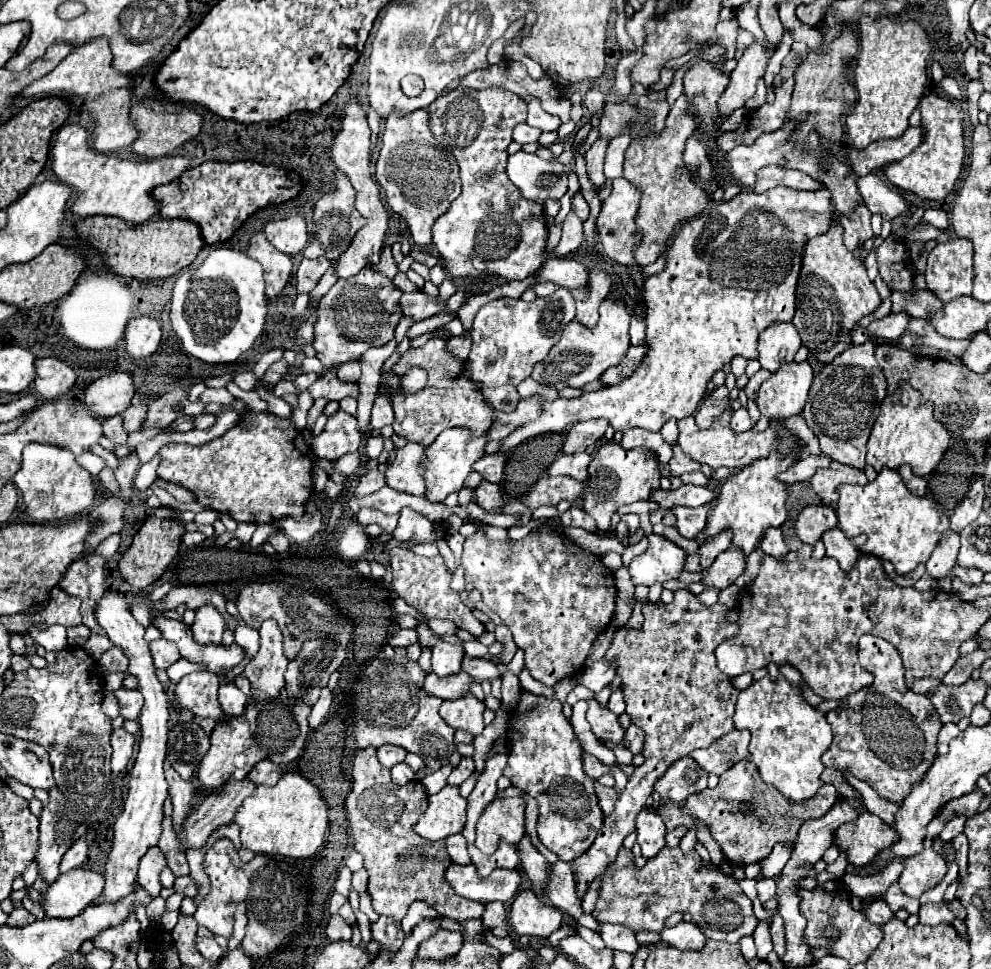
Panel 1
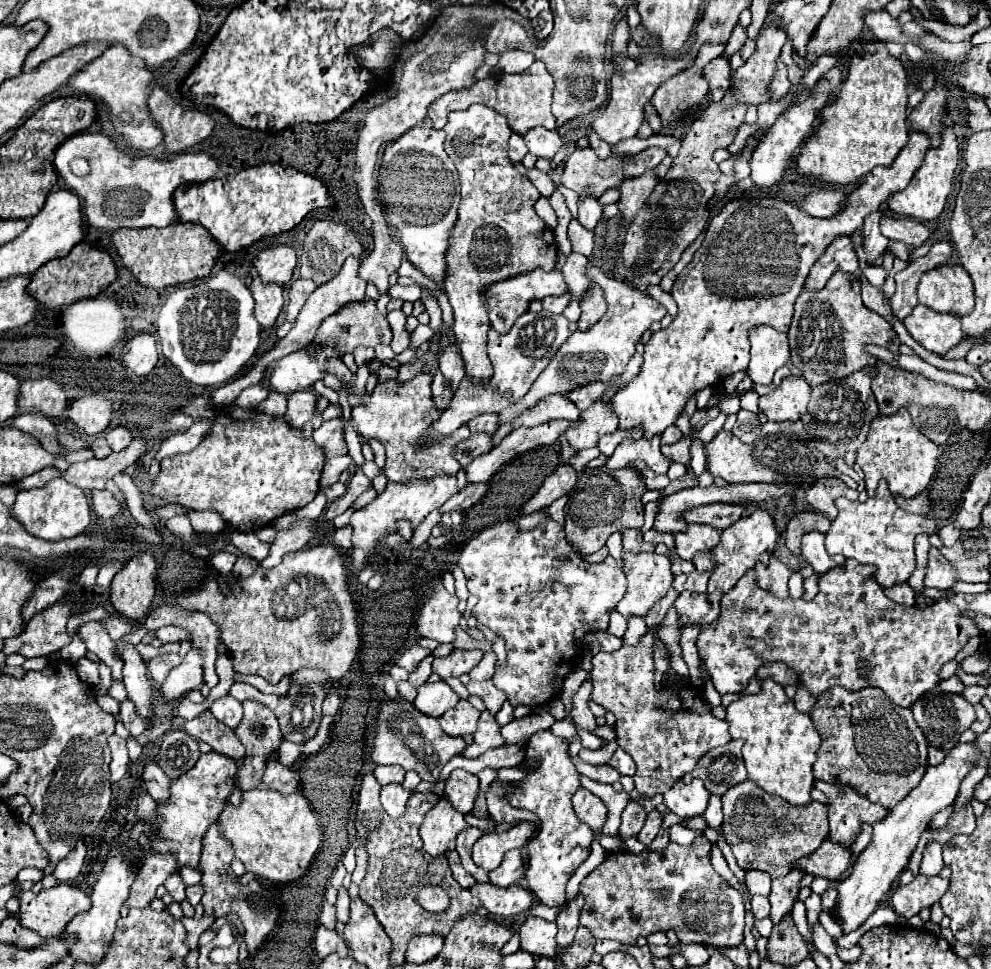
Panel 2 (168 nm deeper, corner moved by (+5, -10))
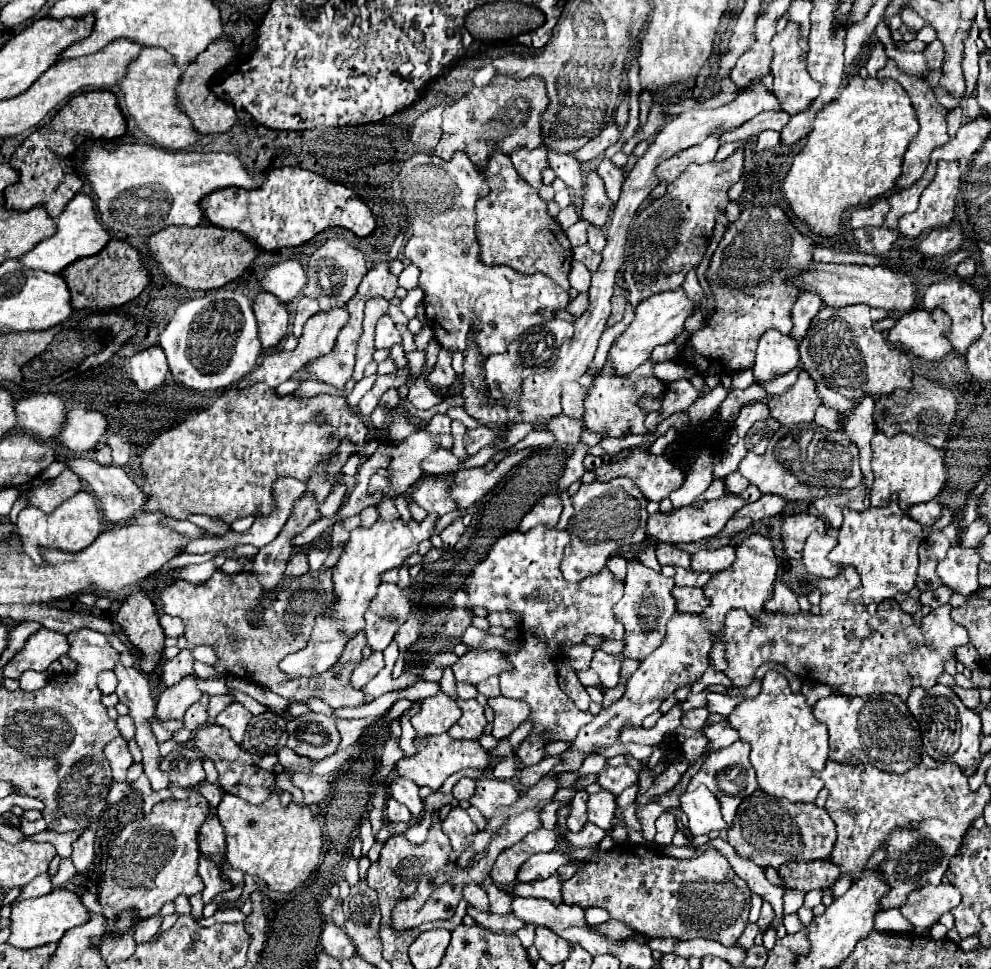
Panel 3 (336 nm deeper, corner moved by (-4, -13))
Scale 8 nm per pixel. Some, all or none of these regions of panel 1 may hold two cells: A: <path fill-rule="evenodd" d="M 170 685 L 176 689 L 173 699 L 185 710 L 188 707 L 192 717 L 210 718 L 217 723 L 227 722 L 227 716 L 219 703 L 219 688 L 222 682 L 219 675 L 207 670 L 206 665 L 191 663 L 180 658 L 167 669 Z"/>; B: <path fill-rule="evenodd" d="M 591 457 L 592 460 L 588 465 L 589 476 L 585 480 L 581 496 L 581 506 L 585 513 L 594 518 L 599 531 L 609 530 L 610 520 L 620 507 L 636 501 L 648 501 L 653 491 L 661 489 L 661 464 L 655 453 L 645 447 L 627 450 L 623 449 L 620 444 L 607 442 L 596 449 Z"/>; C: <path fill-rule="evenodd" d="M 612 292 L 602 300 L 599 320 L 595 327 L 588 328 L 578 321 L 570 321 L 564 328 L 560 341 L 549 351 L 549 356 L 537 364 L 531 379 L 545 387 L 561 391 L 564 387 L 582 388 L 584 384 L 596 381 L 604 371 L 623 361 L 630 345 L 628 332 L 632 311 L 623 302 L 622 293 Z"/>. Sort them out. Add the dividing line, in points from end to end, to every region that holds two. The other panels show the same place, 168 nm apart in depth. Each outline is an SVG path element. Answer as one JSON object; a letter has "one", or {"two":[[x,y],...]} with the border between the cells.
{"A":{"two":[[206,670],[189,672],[173,685]]},"B":"one","C":"one"}

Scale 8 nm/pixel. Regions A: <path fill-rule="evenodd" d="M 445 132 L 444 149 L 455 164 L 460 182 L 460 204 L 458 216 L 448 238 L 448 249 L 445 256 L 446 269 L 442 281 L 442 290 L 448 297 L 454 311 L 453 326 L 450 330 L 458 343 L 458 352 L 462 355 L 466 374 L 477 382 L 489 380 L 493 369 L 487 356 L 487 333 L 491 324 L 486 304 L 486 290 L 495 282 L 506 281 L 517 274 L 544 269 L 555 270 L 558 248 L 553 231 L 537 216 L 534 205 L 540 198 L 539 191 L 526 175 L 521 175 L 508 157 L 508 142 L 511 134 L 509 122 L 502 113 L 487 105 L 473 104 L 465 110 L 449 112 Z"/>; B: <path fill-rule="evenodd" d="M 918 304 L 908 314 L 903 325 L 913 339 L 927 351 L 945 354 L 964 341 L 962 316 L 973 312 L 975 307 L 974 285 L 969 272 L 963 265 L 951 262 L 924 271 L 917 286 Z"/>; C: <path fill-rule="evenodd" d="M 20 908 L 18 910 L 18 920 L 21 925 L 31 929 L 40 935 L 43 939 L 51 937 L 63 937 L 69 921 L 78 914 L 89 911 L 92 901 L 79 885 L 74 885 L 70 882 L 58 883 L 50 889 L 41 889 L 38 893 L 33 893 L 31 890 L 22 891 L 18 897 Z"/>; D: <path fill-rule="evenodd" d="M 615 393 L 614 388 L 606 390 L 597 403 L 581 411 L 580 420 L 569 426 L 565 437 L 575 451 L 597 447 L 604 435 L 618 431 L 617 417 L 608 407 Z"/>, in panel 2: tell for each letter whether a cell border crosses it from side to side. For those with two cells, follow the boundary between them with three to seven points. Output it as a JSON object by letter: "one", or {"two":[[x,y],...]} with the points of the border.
{"A":"one","B":{"two":[[918,304],[926,304],[938,312],[953,312],[961,316]]},"C":"one","D":"one"}

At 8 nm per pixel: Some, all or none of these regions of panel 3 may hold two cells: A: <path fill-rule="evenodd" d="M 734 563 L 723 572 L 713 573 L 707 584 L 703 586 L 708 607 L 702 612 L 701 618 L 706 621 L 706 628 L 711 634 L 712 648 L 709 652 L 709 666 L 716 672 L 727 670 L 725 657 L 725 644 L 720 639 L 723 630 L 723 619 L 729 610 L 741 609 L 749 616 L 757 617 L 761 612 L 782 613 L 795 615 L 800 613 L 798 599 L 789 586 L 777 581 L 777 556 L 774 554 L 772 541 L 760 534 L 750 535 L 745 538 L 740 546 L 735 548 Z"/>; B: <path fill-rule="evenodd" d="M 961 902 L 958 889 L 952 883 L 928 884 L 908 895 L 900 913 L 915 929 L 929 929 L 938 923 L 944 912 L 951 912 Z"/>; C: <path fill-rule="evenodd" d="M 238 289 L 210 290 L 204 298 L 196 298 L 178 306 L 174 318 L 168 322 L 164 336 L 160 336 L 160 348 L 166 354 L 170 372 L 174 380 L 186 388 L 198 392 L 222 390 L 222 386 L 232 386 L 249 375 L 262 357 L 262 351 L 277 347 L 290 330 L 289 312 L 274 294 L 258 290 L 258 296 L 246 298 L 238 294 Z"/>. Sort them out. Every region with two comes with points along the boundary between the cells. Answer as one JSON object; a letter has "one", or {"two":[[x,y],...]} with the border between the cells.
{"A":{"two":[[776,580],[773,583],[768,598],[763,604],[763,610]]},"B":"one","C":{"two":[[253,298],[252,311],[257,326],[257,338],[263,349]]}}

